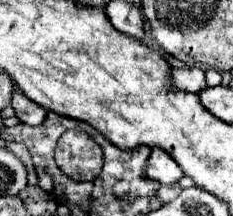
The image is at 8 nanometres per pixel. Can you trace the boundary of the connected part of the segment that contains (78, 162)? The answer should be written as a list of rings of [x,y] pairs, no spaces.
[[[67,131],[55,147],[57,167],[75,181],[93,181],[103,167],[101,147],[83,131]]]

